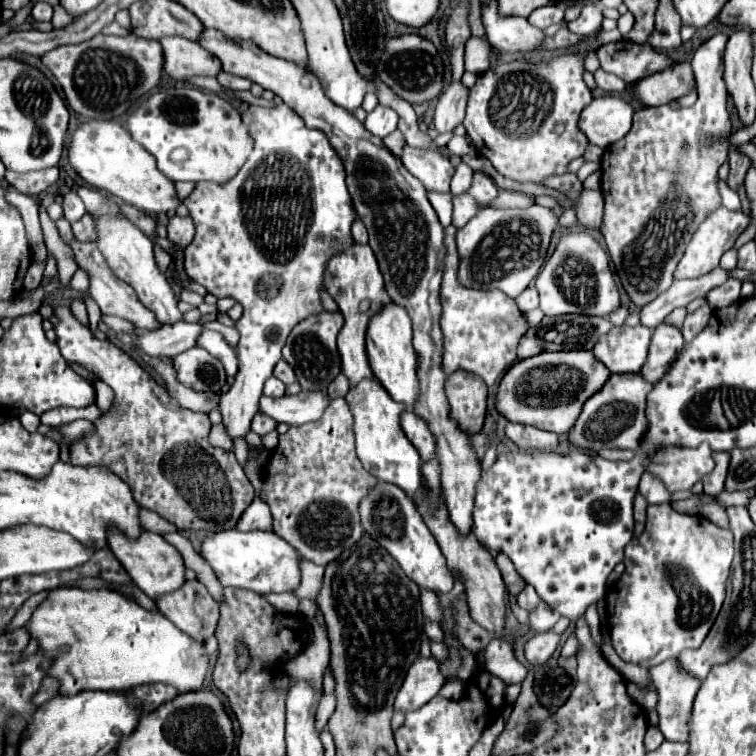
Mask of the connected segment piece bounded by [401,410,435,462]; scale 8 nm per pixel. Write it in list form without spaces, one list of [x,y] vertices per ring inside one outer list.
[[[405,410],[401,414],[401,428],[403,428],[405,436],[409,438],[409,442],[417,448],[423,462],[429,460],[435,452],[435,438],[429,432],[429,426],[425,424],[425,420],[421,420],[421,416],[413,414],[411,410]]]

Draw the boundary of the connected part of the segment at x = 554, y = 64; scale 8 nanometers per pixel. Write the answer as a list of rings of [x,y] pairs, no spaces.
[[[599,30],[597,40],[589,42],[581,50],[573,50],[573,52],[567,50],[545,62],[525,62],[525,60],[509,62],[507,76],[497,76],[493,68],[487,70],[485,74],[479,74],[475,86],[469,90],[467,116],[463,122],[475,150],[481,156],[485,156],[497,168],[497,172],[501,172],[507,178],[519,180],[519,182],[525,182],[525,180],[541,182],[545,176],[565,174],[567,164],[579,158],[589,142],[585,134],[581,134],[581,128],[577,128],[581,110],[593,100],[591,90],[583,82],[585,58],[589,52],[597,50],[599,46],[609,44],[609,42],[619,42],[619,40],[623,40],[619,30],[611,30],[611,32]]]

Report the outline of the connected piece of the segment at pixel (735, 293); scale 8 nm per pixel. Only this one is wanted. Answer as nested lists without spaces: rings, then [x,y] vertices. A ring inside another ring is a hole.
[[[729,278],[725,284],[713,288],[707,294],[707,302],[709,302],[709,306],[713,306],[713,312],[721,310],[739,300],[739,290],[741,290],[741,282],[737,278]]]

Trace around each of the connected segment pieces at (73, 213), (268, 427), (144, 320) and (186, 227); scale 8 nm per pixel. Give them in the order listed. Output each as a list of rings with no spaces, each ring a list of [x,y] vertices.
[[[69,192],[63,196],[63,212],[65,212],[65,218],[69,222],[75,222],[85,214],[85,206],[75,192]]]
[[[261,414],[261,416],[253,418],[253,432],[257,432],[259,436],[265,436],[265,434],[273,432],[275,426],[277,426],[277,422],[273,422],[273,418],[269,418],[269,416]]]
[[[71,238],[69,248],[71,248],[73,256],[75,256],[77,266],[89,274],[89,292],[91,292],[93,300],[99,304],[99,308],[101,308],[103,314],[111,314],[111,316],[125,318],[125,320],[133,322],[139,330],[157,330],[157,328],[161,328],[161,324],[155,320],[155,316],[151,314],[151,310],[147,310],[147,308],[137,300],[135,290],[133,290],[127,282],[121,282],[121,280],[113,274],[113,270],[109,270],[109,264],[105,262],[105,256],[103,256],[101,250],[97,248],[97,242],[79,242],[77,238]]]
[[[173,216],[173,218],[169,218],[167,232],[169,232],[169,240],[173,240],[185,248],[195,236],[195,226],[193,226],[193,220],[189,216],[185,216],[185,218]]]

